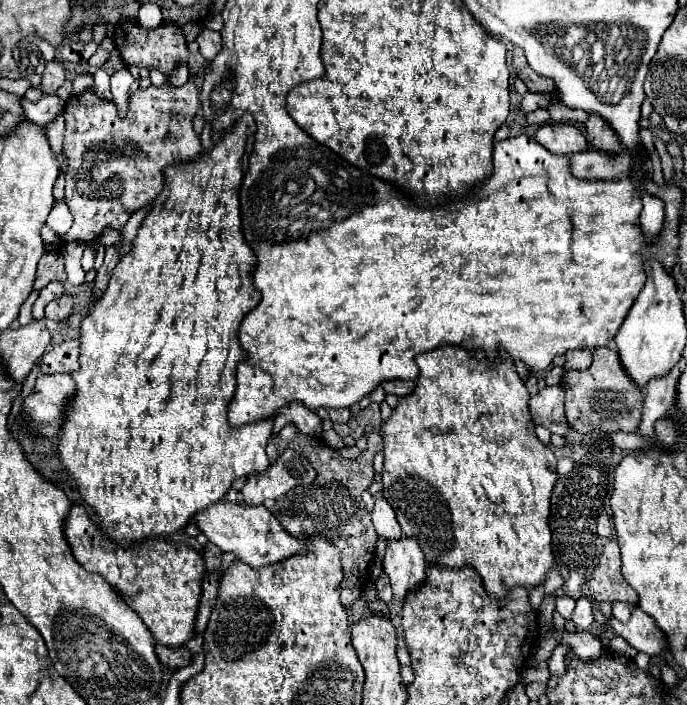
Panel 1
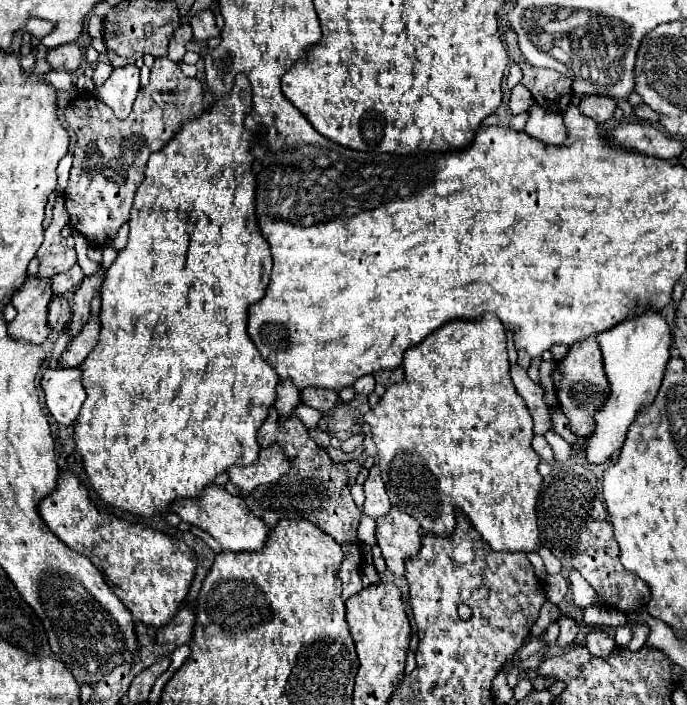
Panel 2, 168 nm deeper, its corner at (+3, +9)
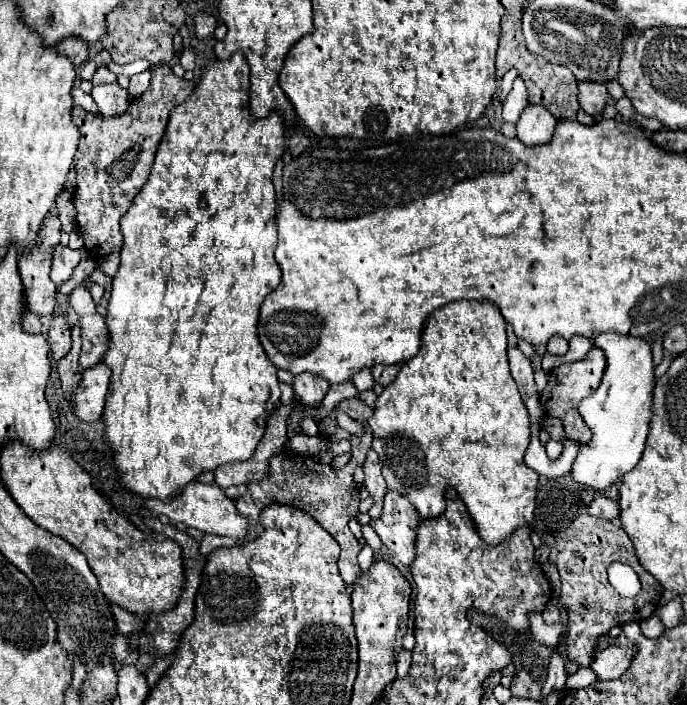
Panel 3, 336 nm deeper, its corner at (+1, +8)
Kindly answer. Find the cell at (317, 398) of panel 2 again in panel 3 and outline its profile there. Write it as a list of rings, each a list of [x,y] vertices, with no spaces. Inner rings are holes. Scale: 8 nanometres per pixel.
[[[297,374],[291,386],[305,406],[317,406],[329,390],[329,382],[317,374]]]

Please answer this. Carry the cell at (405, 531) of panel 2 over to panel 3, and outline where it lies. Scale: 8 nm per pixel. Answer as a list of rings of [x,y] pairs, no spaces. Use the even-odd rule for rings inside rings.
[[[387,490],[383,512],[377,520],[371,520],[371,526],[397,562],[409,566],[415,560],[415,532],[419,526],[419,514],[403,494]]]

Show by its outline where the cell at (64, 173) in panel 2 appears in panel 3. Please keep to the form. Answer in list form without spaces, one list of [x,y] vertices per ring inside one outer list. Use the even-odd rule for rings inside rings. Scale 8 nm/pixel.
[[[61,192],[59,194],[57,208],[59,208],[59,218],[61,218],[61,224],[63,224],[63,232],[69,234],[69,232],[77,230],[77,224],[75,224],[75,206],[73,206],[73,200],[71,200],[69,192]]]

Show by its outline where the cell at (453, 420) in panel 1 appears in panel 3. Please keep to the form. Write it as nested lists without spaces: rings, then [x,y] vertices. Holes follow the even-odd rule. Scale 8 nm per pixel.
[[[451,302],[439,310],[435,310],[423,324],[423,334],[421,334],[421,350],[417,356],[407,360],[395,380],[383,388],[381,396],[375,402],[373,416],[367,420],[371,432],[373,432],[373,450],[379,454],[381,466],[383,466],[383,476],[387,480],[387,488],[393,488],[401,492],[403,496],[409,498],[409,502],[415,506],[421,518],[437,518],[445,510],[445,490],[455,488],[459,496],[463,498],[465,506],[469,508],[469,514],[477,526],[479,536],[487,544],[501,544],[505,542],[513,530],[517,530],[523,524],[529,524],[533,520],[533,510],[535,510],[535,494],[537,494],[537,480],[539,476],[531,470],[525,468],[523,454],[529,444],[529,416],[525,412],[525,404],[521,404],[521,396],[517,392],[517,384],[509,374],[509,364],[507,364],[507,334],[505,334],[505,320],[499,312],[499,308],[491,302]]]

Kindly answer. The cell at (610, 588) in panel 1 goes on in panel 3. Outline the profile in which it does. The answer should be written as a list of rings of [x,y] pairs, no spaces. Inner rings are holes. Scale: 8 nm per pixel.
[[[579,514],[565,530],[553,532],[557,542],[557,568],[561,577],[561,594],[559,602],[567,614],[567,632],[561,638],[563,654],[583,666],[589,668],[597,650],[597,642],[601,636],[609,634],[613,626],[621,626],[621,622],[637,622],[639,618],[647,618],[653,614],[657,602],[663,596],[663,586],[641,568],[633,542],[623,532],[621,526],[593,518],[589,514]],[[611,562],[629,564],[637,576],[643,580],[643,588],[633,598],[619,596],[607,580],[607,566]],[[611,614],[611,616],[609,616]]]

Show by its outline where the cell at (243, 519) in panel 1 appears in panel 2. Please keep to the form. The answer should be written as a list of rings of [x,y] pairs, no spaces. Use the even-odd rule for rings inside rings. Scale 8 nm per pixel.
[[[209,485],[203,491],[201,501],[195,501],[195,499],[175,501],[171,505],[171,511],[177,513],[189,525],[195,525],[207,531],[213,539],[221,543],[223,549],[229,549],[229,551],[261,551],[271,533],[271,529],[263,523],[263,519],[253,515],[253,511],[247,507],[247,503],[241,497],[227,493],[225,487],[219,487],[219,485]]]

